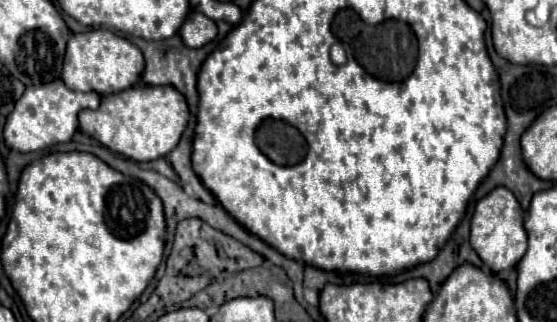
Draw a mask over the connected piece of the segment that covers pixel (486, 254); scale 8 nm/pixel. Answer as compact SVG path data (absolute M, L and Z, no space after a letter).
M496 187L484 199L476 203L474 217L472 217L472 231L470 231L470 245L484 261L488 269L494 273L512 269L522 255L526 253L526 229L524 229L524 211L516 201L514 193L506 187Z

